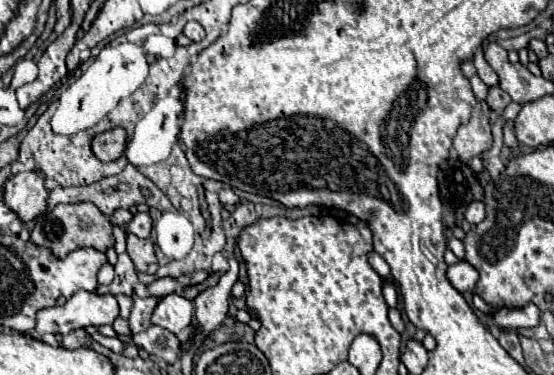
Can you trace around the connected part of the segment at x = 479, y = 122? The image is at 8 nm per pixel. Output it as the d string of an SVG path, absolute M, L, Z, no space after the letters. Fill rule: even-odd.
M476 102L470 122L458 128L454 136L454 150L458 152L460 160L470 160L474 156L480 156L492 146L488 114L490 114L488 104Z

